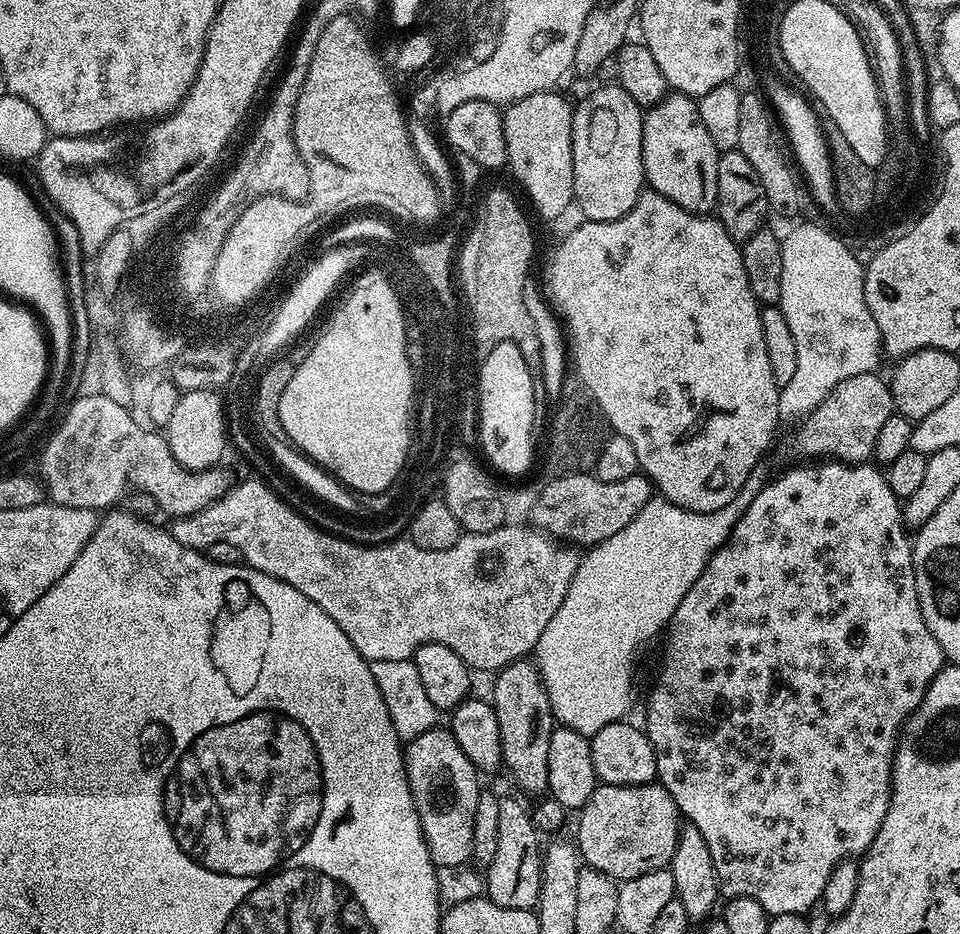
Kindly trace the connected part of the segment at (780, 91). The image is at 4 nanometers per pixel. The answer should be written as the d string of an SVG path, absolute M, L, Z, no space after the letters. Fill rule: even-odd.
M784 84L774 85L769 90L768 96L767 99L770 101L779 123L782 128L782 123L784 123L784 128L788 131L789 141L787 140L787 143L790 145L795 167L798 169L807 191L808 188L812 191L813 198L825 208L825 213L831 214L837 211L837 198L835 196L834 182L832 181L832 157L828 154L828 143L824 140L824 131L820 129L820 117L817 109L815 107L812 109L802 97L795 96ZM794 155L796 155L796 160Z

